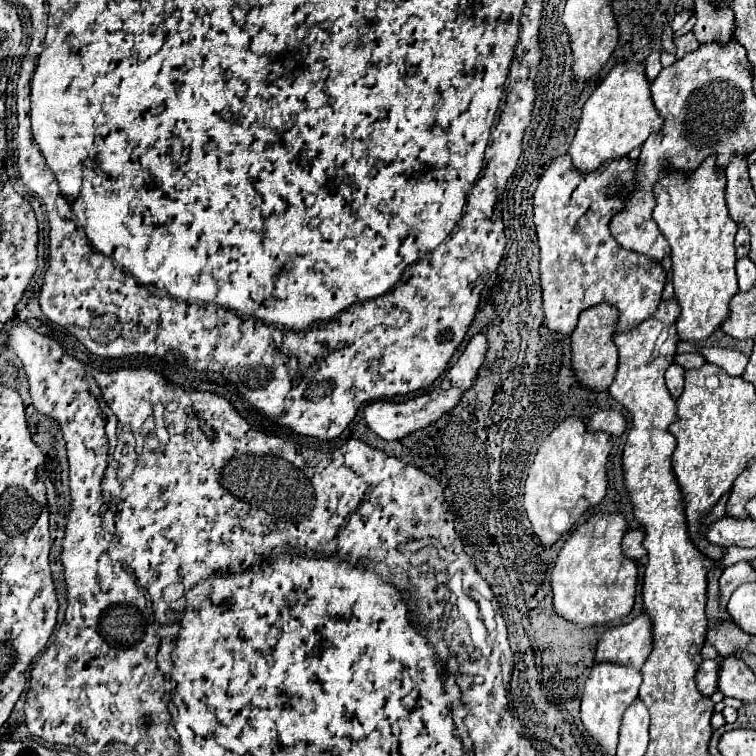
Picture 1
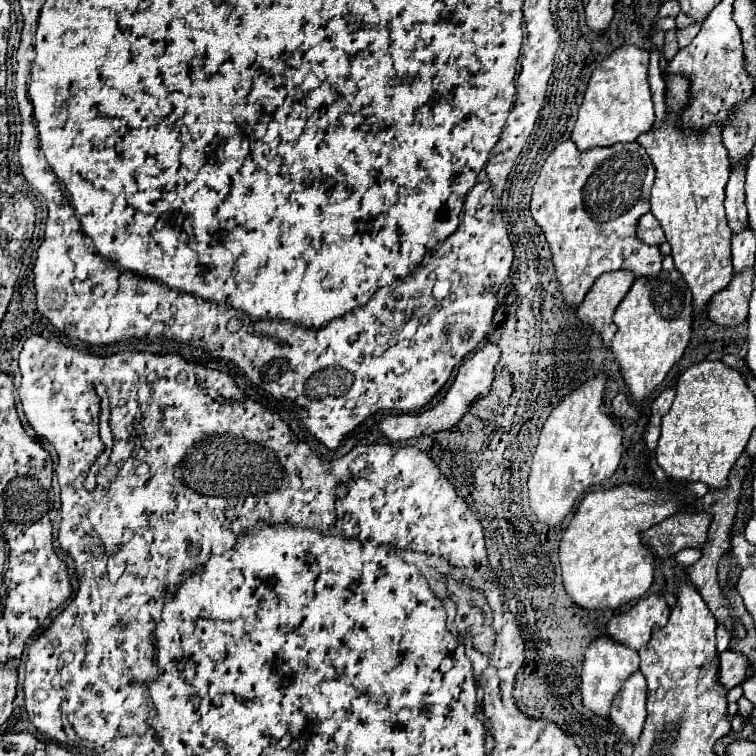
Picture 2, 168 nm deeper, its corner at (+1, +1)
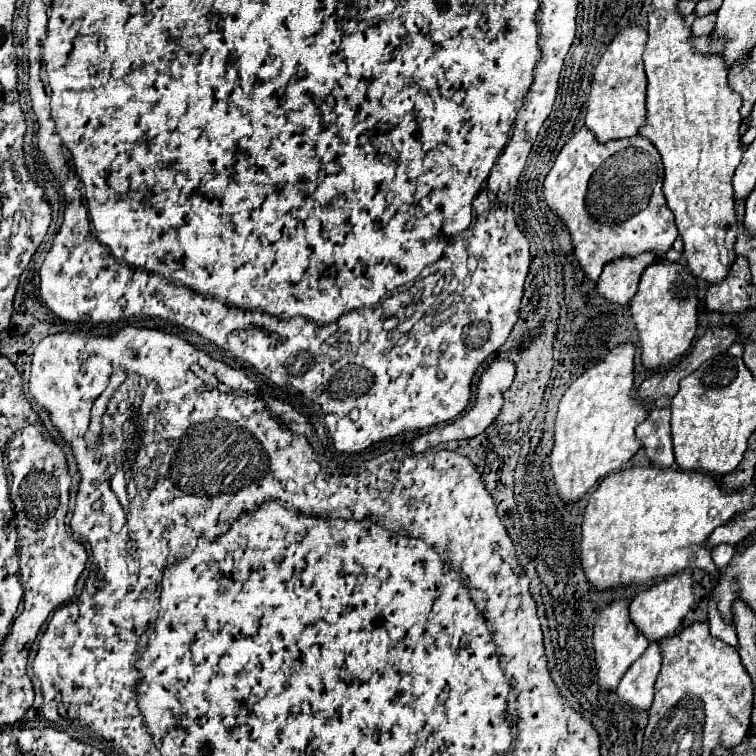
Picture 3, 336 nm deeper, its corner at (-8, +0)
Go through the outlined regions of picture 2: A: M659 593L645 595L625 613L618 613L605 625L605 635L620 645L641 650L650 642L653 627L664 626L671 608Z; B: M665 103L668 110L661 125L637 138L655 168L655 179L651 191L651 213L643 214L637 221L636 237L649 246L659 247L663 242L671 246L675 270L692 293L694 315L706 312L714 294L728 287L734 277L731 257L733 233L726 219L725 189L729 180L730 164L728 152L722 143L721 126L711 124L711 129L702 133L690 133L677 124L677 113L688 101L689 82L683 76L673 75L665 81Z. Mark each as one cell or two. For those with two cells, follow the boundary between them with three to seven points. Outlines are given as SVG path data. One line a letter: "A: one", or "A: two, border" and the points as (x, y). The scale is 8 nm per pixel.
A: one
B: two, border (651, 212), (660, 224), (667, 241)

